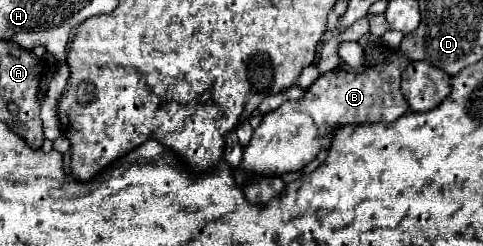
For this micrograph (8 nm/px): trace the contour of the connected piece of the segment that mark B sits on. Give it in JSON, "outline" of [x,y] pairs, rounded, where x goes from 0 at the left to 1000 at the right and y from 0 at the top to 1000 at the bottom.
{"outline":[[[812,228],[803,252],[762,276],[758,293],[712,293],[687,285],[667,301],[617,415],[588,415],[567,455],[542,480],[542,504],[526,528],[518,585],[505,602],[501,667],[493,683],[497,707],[592,707],[592,699],[621,699],[634,667],[642,667],[663,610],[675,610],[687,577],[687,545],[696,520],[720,504],[754,504],[754,496],[807,496],[824,488],[841,463],[845,423],[828,374],[828,301],[845,268],[845,244],[832,228]]]}

